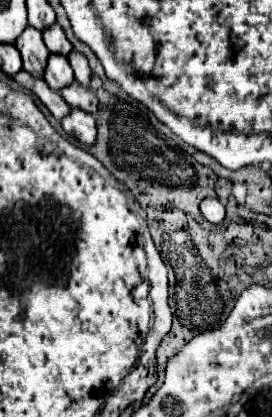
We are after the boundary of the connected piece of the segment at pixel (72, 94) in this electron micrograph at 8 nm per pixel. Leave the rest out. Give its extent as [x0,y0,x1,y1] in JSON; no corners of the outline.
[60,82,98,112]

